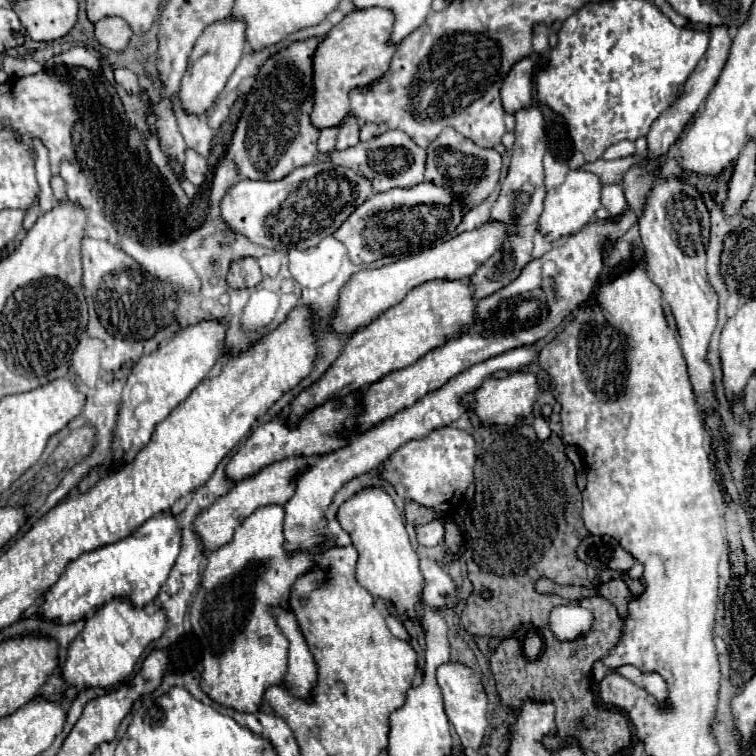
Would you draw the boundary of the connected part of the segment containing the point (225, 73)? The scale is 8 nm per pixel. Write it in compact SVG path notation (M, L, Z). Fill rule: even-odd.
M225 18L215 24L209 24L203 34L199 36L191 58L187 66L187 74L181 80L181 90L179 90L179 100L181 106L191 112L191 114L205 114L205 110L215 102L215 98L223 92L229 76L237 68L245 46L247 46L247 24L245 20L239 18Z

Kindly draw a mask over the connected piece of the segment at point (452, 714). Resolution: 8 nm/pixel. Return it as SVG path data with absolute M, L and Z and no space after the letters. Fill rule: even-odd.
M441 664L437 668L437 682L443 692L445 714L447 714L449 722L453 724L461 746L477 750L481 746L485 730L487 730L487 714L485 714L487 696L485 696L485 690L481 686L479 676L471 668L461 666L461 664Z

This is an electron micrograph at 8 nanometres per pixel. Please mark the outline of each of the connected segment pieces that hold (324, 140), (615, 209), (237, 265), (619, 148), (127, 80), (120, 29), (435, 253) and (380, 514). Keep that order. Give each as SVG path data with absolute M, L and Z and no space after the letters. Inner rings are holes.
M331 126L331 128L323 128L321 130L321 138L319 138L319 152L327 154L335 148L335 142L337 142L337 136L339 136L339 126Z
M617 184L603 186L601 204L603 206L595 212L597 220L617 220L617 218L621 218L623 212L627 210L627 200L625 200L621 186L617 186Z
M245 256L235 262L231 262L231 268L227 272L227 282L233 288L253 288L261 282L261 270L257 264L257 258Z
M627 140L609 146L603 154L605 160L617 160L617 158L627 158L627 156L635 156L635 144L627 142Z
M125 68L115 70L115 82L117 82L119 86L123 86L129 94L135 94L135 96L141 94L141 86L139 86L139 82L137 82L137 76L135 76L131 70L125 70Z
M107 16L95 24L95 38L111 50L123 50L133 36L129 24L119 16Z
M499 220L485 222L483 226L463 232L443 244L431 246L421 250L419 254L407 256L403 260L397 260L393 264L373 268L373 270L361 270L351 276L351 280L343 286L339 304L337 304L337 316L331 322L331 328L343 334L353 334L359 328L371 324L375 318L379 318L385 310L399 304L403 296L413 290L415 286L429 282L429 280L459 280L459 278L471 278L477 268L481 268L503 244L507 242L507 226Z
M367 488L339 508L337 520L359 552L357 582L371 592L371 596L391 602L401 618L419 620L417 608L421 606L419 596L423 594L423 574L419 570L419 558L411 548L403 518L393 500L379 488Z

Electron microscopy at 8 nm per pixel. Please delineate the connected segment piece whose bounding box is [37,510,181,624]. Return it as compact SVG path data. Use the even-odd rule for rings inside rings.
M171 510L159 512L157 516L147 520L135 534L115 544L85 552L83 556L73 560L61 574L61 578L53 584L37 614L65 624L91 616L97 608L113 598L125 598L135 606L145 606L157 598L159 588L165 584L179 552L181 524L177 520L177 514Z

